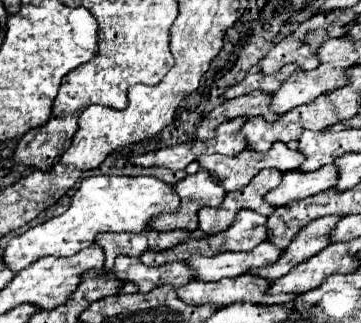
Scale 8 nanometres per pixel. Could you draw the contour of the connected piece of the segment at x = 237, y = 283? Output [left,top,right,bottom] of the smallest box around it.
[177,274,269,306]

